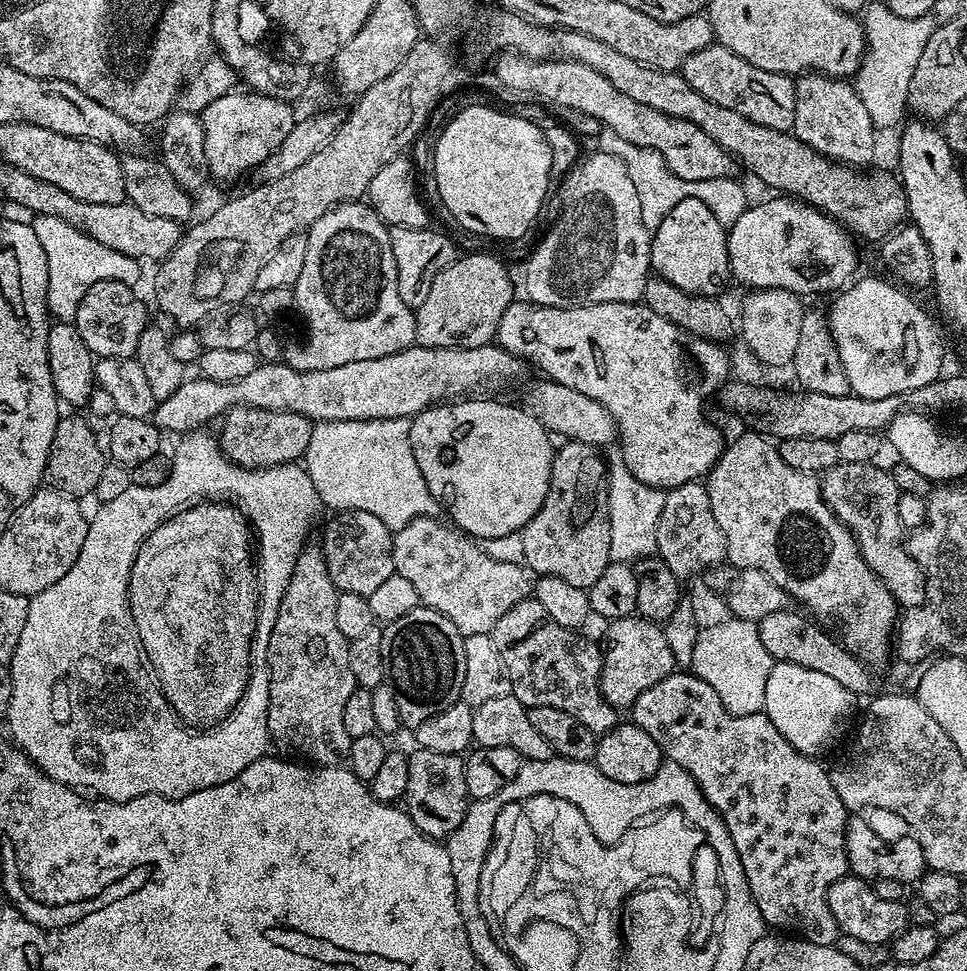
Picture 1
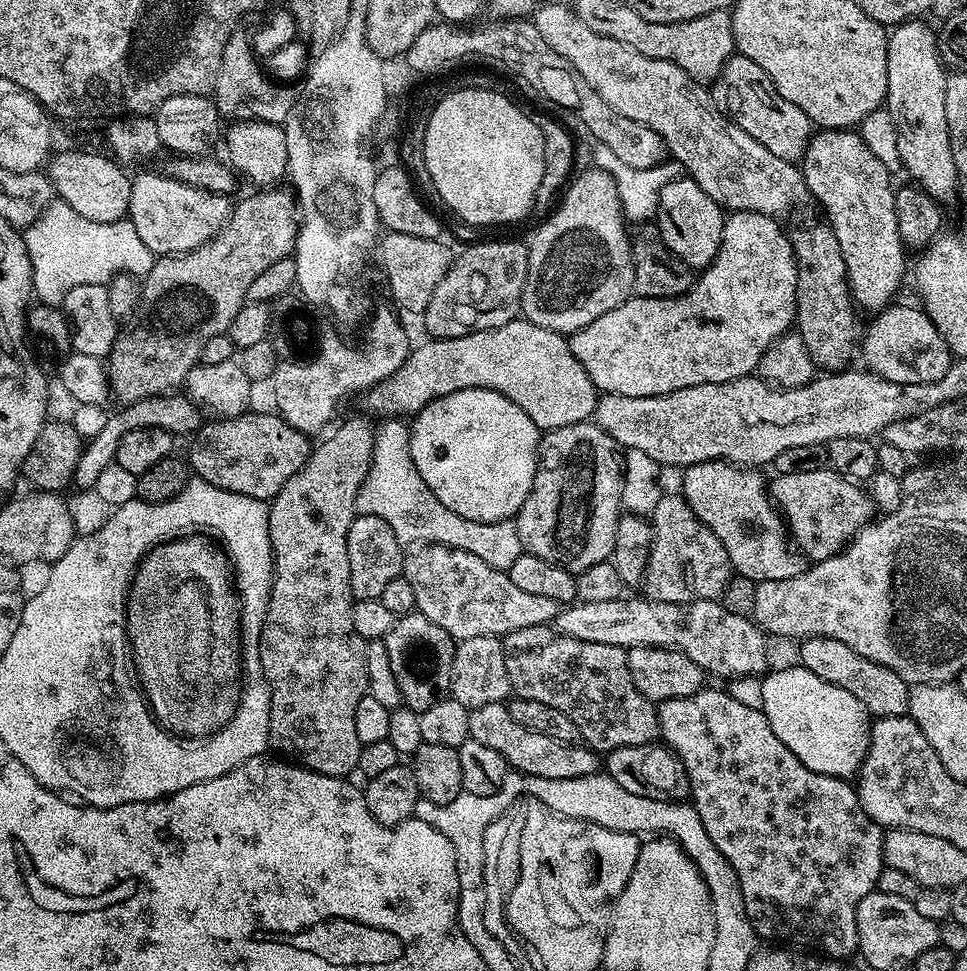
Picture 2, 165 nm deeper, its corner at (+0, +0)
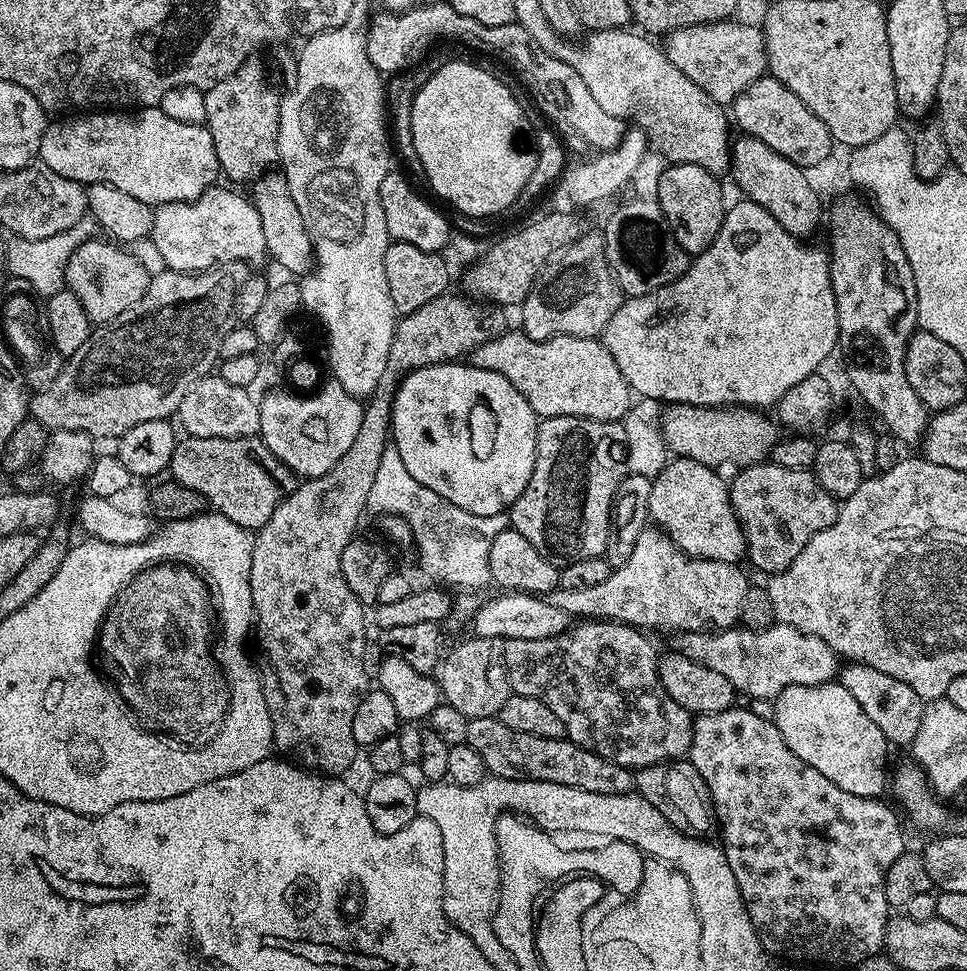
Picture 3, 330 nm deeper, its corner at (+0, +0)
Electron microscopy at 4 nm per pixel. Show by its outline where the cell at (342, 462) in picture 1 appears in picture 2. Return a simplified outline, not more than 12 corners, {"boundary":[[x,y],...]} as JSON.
{"boundary":[[411,427],[376,428],[357,513],[405,546],[441,544],[507,570],[515,519],[446,510],[410,458]]}

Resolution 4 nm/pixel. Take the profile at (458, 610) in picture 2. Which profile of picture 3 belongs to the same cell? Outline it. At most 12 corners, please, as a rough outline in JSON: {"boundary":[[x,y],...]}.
{"boundary":[[638,534],[606,582],[559,587],[569,618],[679,634],[735,628],[740,564]]}

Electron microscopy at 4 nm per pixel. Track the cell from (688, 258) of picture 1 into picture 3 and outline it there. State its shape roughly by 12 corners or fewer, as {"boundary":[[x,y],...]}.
{"boundary":[[668,164],[655,199],[674,238],[705,252],[724,221],[713,173]]}

